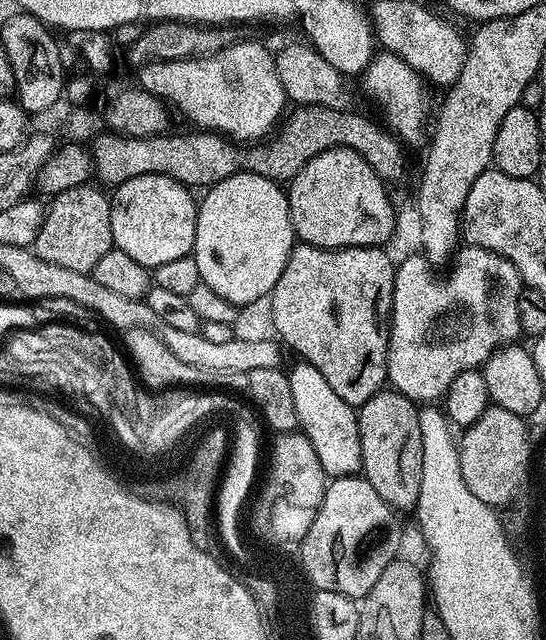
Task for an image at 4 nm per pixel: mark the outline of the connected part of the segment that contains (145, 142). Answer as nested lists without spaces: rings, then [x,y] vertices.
[[[204,130],[197,131],[194,135],[196,136],[163,134],[152,138],[99,135],[93,141],[94,152],[92,148],[92,164],[96,169],[96,176],[103,180],[101,181],[103,185],[110,184],[109,186],[123,184],[128,178],[136,178],[140,174],[160,174],[187,186],[195,186],[194,184],[209,186],[219,184],[233,172],[239,171],[238,154],[231,143],[221,135],[209,134]]]

